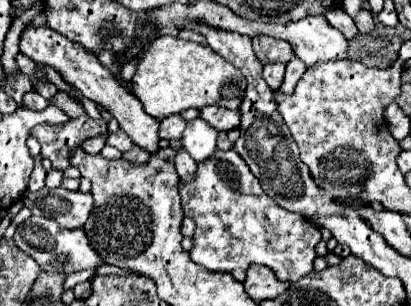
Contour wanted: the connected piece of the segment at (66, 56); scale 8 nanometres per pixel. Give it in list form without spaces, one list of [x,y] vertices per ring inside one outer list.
[[[48,26],[24,30],[22,38],[20,38],[20,52],[38,64],[52,66],[56,72],[60,72],[60,76],[68,84],[78,88],[86,98],[108,108],[112,112],[112,116],[118,120],[120,130],[124,130],[136,146],[144,148],[150,154],[156,154],[160,150],[160,146],[158,146],[160,144],[160,136],[158,136],[160,120],[146,114],[146,110],[142,108],[138,98],[134,94],[128,94],[116,80],[112,80],[112,74],[108,74],[108,70],[104,70],[104,66],[100,66],[100,62],[94,54],[88,54],[88,50],[84,50],[82,46],[76,46],[76,42],[68,42],[64,36],[56,34]]]

